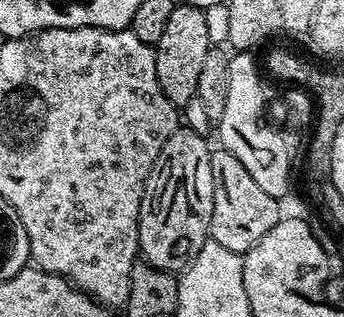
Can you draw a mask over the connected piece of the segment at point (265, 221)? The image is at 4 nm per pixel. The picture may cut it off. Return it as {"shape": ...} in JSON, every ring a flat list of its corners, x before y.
{"shape":[[219,147,212,152,211,166,215,176,215,194,213,195,213,215,211,216,210,240,221,243,221,247,229,247,229,251,237,254,248,253,252,247,281,219,279,213,280,202,273,195,268,195,257,182,253,180,253,175,241,167,241,159,233,155,229,150]]}

